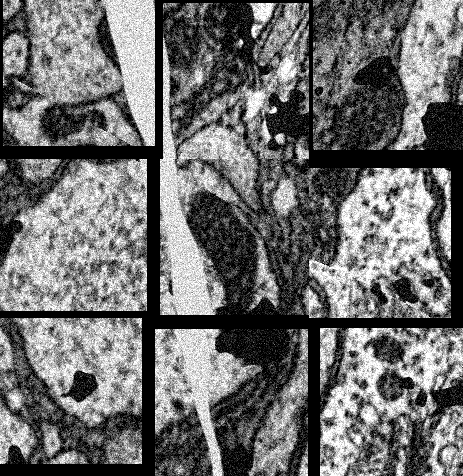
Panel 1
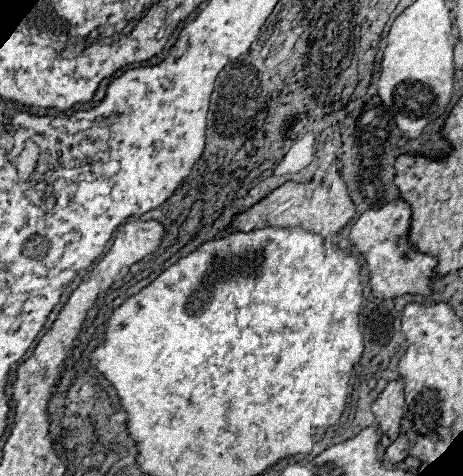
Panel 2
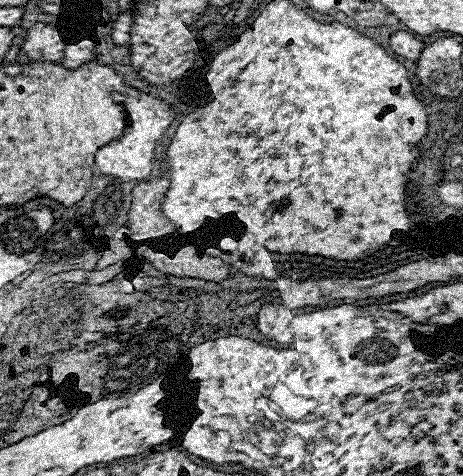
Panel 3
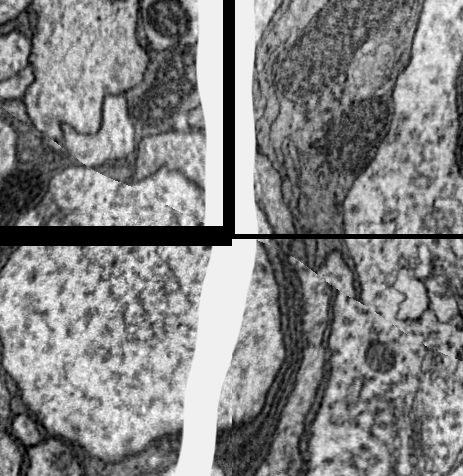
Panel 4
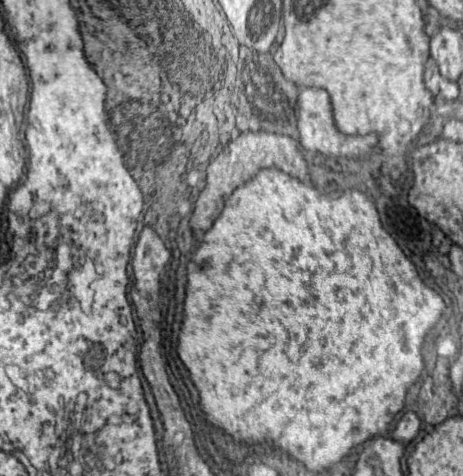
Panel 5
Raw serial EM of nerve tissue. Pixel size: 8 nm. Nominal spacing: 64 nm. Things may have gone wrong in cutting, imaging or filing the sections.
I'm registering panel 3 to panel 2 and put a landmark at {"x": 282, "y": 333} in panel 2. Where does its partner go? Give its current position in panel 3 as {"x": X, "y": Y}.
{"x": 245, "y": 126}

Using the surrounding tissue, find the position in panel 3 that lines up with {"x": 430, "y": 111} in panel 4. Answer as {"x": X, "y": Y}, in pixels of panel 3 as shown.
{"x": 120, "y": 431}

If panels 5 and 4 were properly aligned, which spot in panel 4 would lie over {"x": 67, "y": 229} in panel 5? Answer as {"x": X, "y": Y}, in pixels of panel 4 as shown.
{"x": 423, "y": 225}

